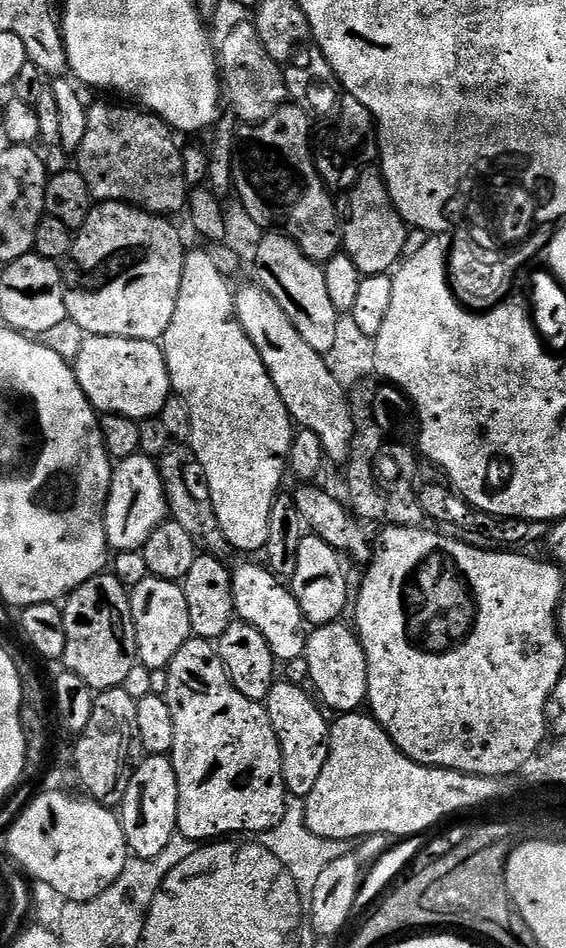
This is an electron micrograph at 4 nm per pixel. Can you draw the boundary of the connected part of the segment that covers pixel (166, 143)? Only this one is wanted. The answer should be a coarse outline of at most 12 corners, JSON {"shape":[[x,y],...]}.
{"shape":[[93,103],[74,160],[93,201],[165,218],[190,195],[173,129]]}

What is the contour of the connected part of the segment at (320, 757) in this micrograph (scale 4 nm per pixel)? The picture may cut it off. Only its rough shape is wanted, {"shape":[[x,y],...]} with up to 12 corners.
{"shape":[[273,683],[268,717],[292,798],[314,790],[330,720],[298,684]]}

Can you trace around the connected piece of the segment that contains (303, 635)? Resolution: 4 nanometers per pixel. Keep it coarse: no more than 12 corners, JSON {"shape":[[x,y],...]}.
{"shape":[[263,563],[233,567],[236,616],[277,661],[303,656],[310,628]]}

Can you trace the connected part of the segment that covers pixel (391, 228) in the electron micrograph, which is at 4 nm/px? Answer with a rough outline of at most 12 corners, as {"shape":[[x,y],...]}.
{"shape":[[379,167],[339,197],[343,251],[361,277],[401,263],[410,228]]}

